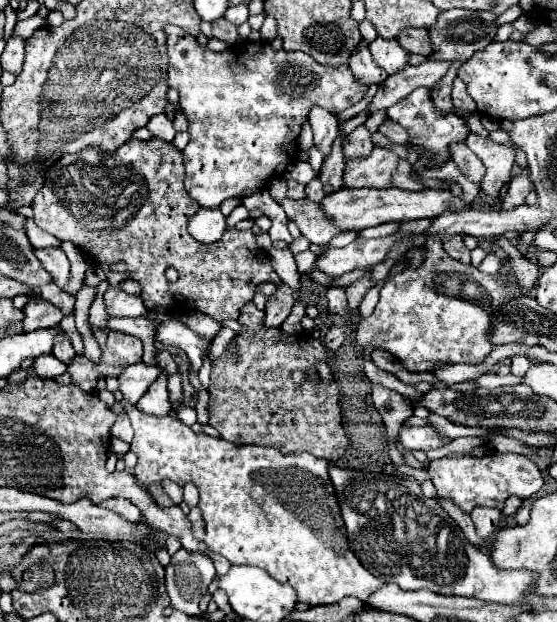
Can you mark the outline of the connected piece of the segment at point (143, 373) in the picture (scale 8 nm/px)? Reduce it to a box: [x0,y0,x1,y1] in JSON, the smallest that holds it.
[113,362,161,414]

